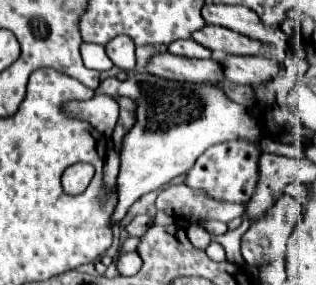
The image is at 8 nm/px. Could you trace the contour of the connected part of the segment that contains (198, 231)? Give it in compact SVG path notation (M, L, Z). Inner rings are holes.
M199 224L189 226L189 228L187 228L187 236L189 236L189 240L191 240L191 244L193 244L195 248L207 248L209 242L211 242L209 232L207 232L203 226L199 226Z

